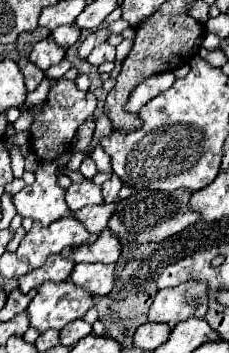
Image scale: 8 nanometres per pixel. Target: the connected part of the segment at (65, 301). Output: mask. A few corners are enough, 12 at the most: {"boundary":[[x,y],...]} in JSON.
{"boundary":[[45,282],[29,302],[29,324],[61,330],[83,318],[91,294]]}

